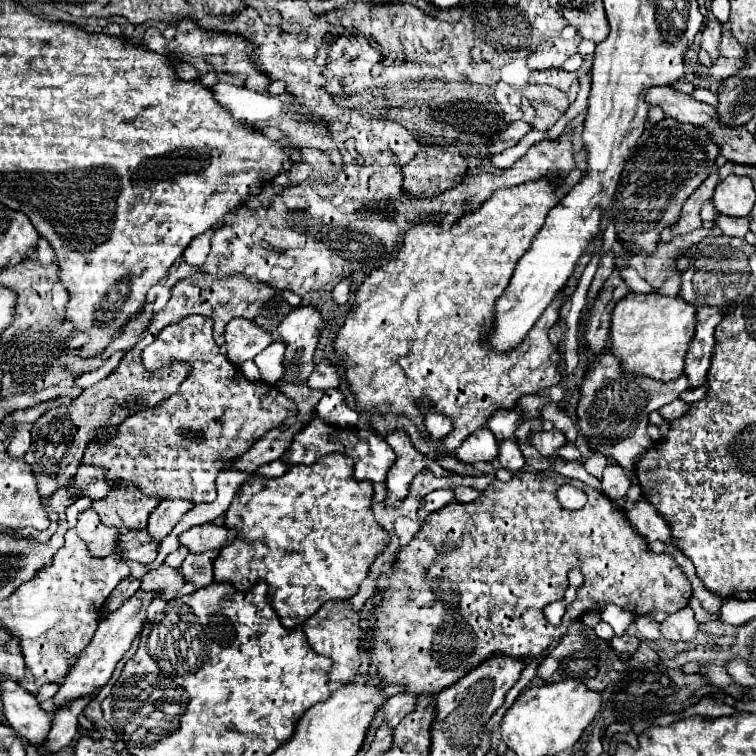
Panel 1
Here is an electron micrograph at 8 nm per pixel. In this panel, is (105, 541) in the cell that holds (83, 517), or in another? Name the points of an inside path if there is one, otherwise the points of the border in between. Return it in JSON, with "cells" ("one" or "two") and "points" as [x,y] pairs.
{"cells":"one","points":[[91,536]]}

